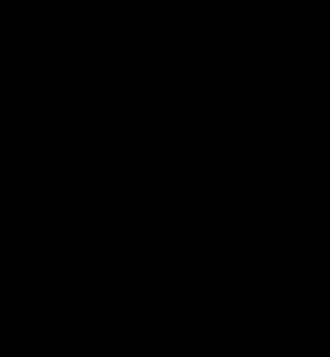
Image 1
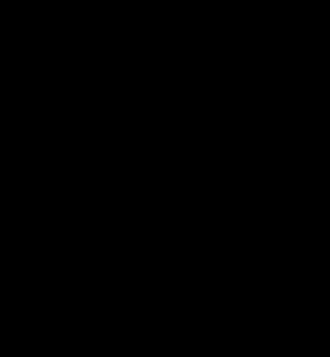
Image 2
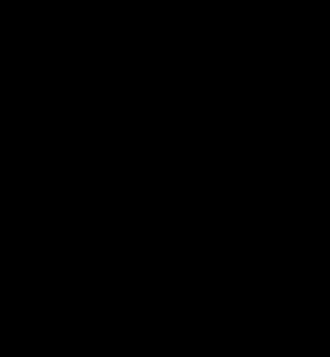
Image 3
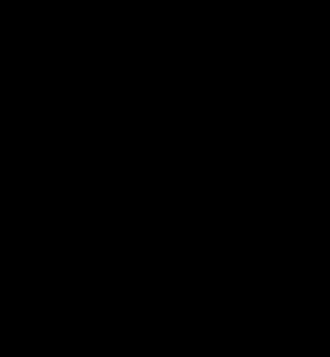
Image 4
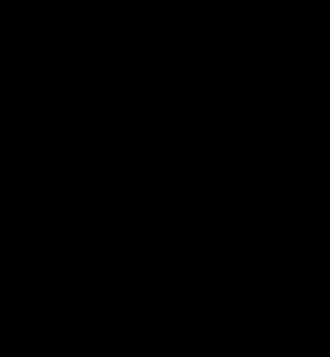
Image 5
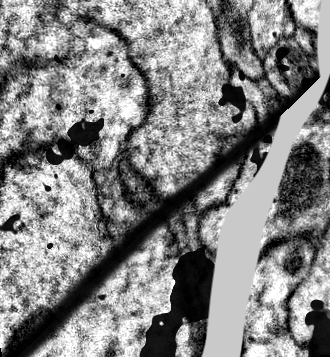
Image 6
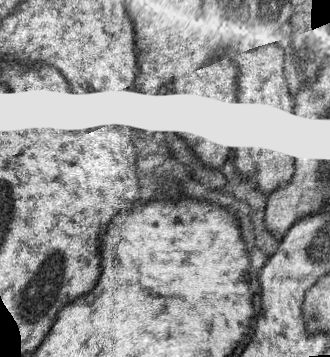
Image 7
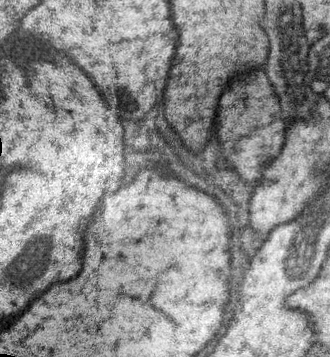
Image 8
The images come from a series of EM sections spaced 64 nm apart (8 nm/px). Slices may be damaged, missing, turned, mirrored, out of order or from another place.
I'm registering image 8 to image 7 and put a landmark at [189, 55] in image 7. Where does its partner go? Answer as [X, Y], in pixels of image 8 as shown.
[224, 78]

